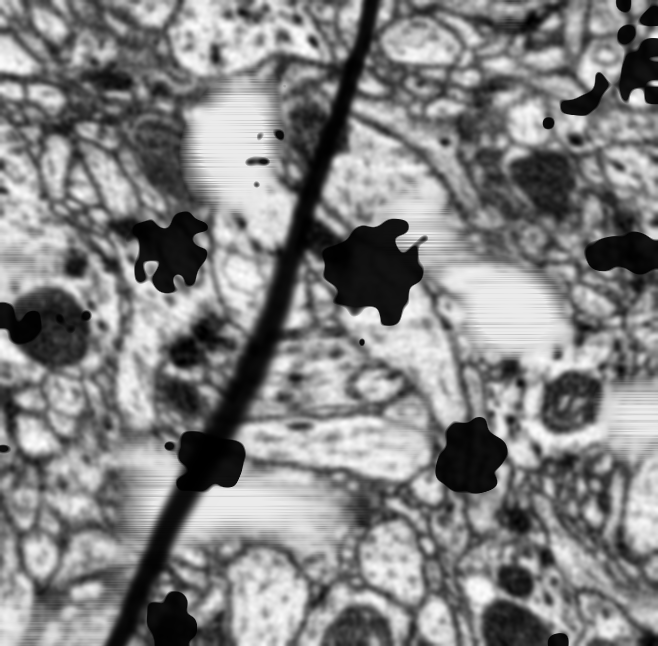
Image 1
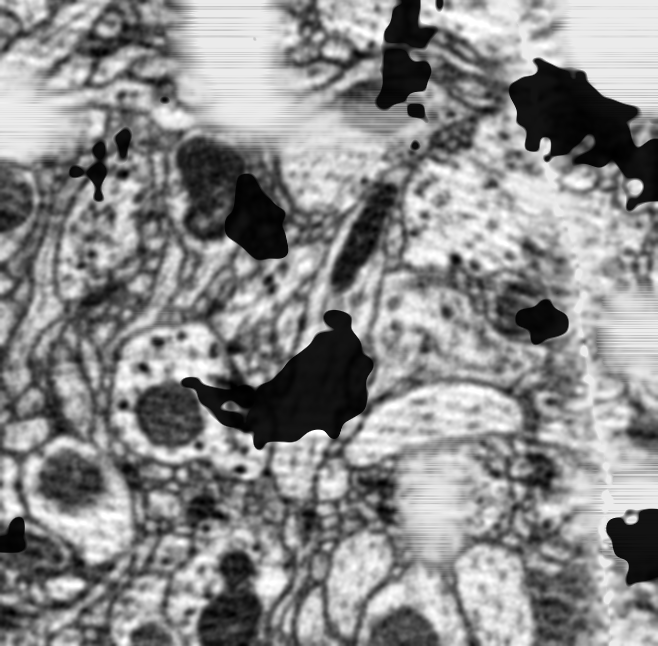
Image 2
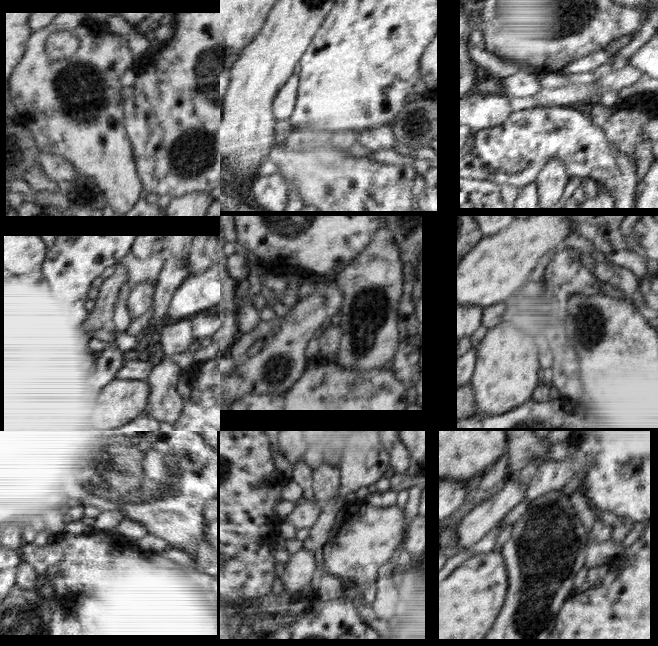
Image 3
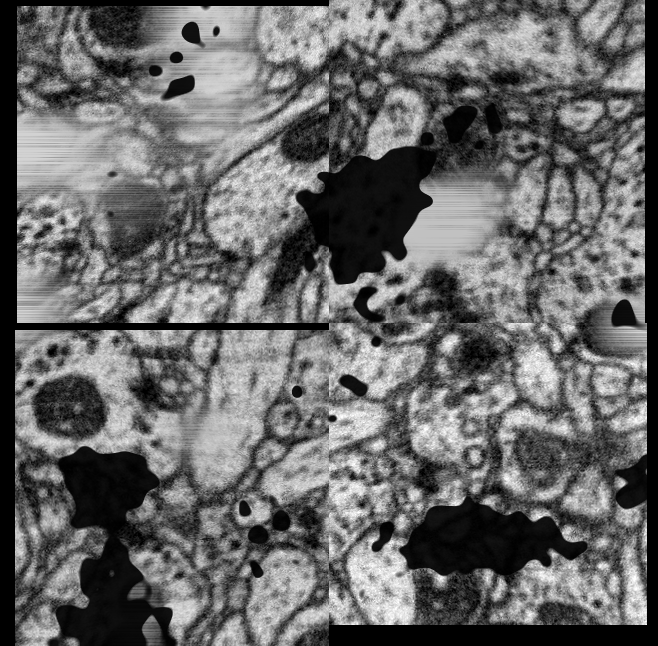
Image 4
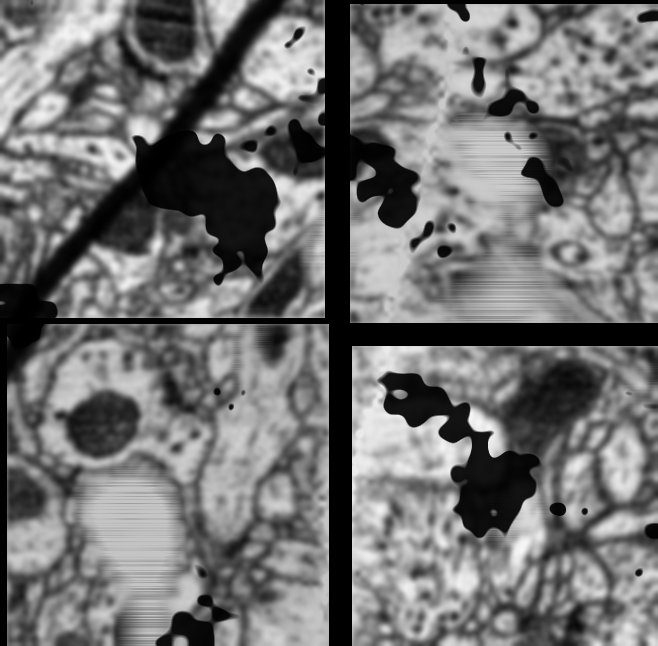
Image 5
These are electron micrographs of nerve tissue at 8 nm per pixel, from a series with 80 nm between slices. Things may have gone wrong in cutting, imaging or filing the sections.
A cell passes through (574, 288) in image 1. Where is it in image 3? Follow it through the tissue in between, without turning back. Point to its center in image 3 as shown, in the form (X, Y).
(298, 574)

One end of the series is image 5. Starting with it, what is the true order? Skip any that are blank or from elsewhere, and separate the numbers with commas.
5, 2, 4, 1, 3

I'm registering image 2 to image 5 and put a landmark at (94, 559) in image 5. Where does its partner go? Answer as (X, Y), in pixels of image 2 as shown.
(174, 552)

